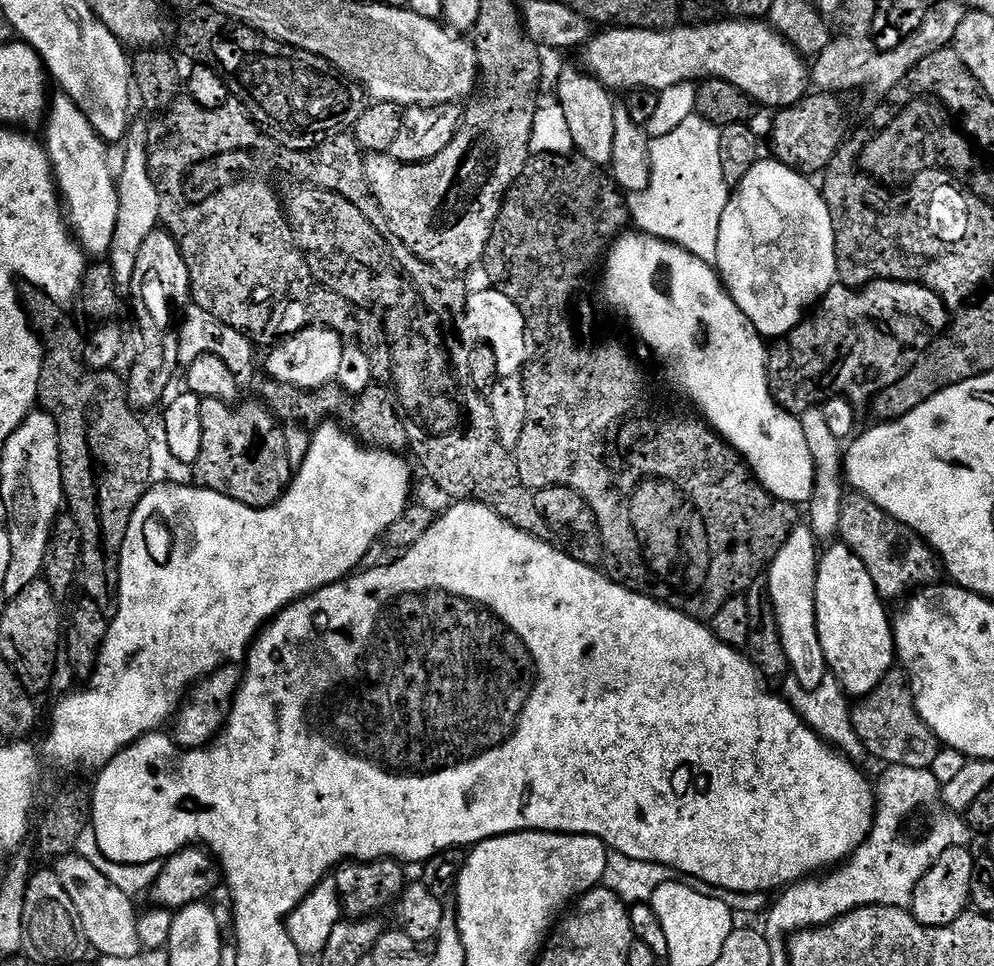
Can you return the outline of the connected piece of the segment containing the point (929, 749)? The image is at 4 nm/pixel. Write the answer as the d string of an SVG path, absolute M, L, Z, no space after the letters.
M892 683L881 684L874 695L863 697L857 703L860 705L852 708L854 730L860 735L860 739L865 745L872 744L876 740L881 754L889 760L887 762L889 765L931 769L932 763L936 759L937 763L942 756L940 740L932 733L930 726L926 726L926 722L922 722L911 691L903 683L901 683L902 685Z

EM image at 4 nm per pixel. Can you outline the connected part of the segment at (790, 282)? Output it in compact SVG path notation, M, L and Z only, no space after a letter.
M757 162L739 186L736 195L740 196L733 195L729 199L718 230L715 263L718 275L738 311L764 338L779 338L794 331L809 309L833 291L832 283L835 285L838 280L836 235L828 204L817 189L815 192L808 188L804 192L805 177L797 169L783 162L775 163Z

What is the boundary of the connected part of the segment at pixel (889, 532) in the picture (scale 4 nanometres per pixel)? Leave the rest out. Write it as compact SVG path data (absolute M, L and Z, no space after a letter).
M856 494L845 499L838 536L846 547L854 550L858 558L862 558L862 566L870 570L870 578L874 578L874 586L881 597L903 597L909 590L935 585L936 575L941 575L941 565L932 549L927 547L923 540L909 535L891 516L887 516L865 496Z

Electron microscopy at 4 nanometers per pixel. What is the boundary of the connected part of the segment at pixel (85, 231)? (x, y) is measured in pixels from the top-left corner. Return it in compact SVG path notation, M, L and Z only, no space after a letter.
M57 94L53 100L51 97L43 124L42 148L52 170L59 199L66 209L71 235L89 257L107 257L112 251L120 213L118 180L114 172L112 176L112 168L108 165L109 145L104 143L94 126L90 126L86 114L82 114L73 100L63 94Z

